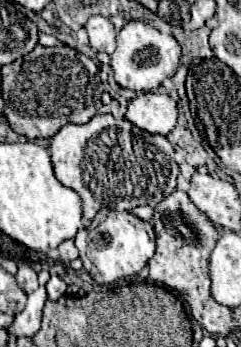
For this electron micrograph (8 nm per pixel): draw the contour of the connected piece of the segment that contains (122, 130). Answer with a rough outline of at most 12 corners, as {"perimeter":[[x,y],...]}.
{"perimeter":[[97,113],[49,145],[55,177],[99,209],[155,207],[179,167],[165,135]]}

